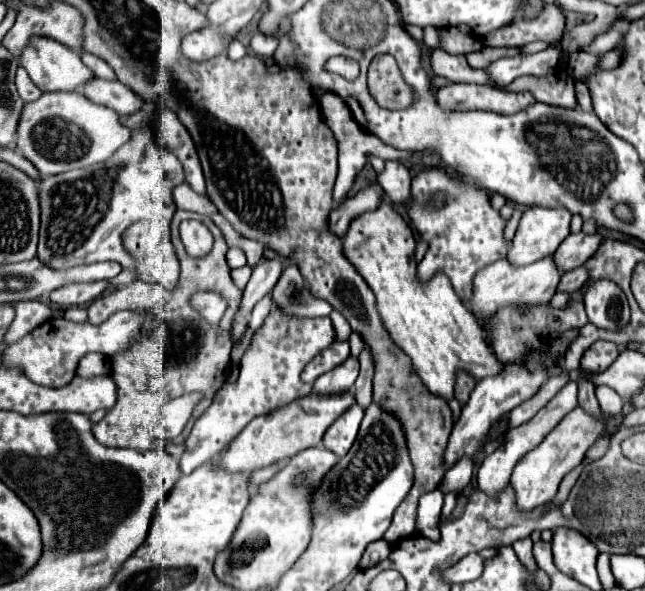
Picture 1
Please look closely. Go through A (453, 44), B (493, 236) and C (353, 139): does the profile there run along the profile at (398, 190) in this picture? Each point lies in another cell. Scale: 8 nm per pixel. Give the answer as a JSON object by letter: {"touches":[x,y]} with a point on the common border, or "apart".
{"A":"apart","B":{"touches":[410,189]},"C":{"touches":[394,159]}}

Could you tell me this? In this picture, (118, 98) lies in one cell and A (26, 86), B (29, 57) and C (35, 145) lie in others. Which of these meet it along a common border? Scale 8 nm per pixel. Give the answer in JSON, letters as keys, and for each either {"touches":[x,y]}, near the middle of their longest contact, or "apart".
{"A":"apart","B":{"touches":[86,83]},"C":{"touches":[102,104]}}

